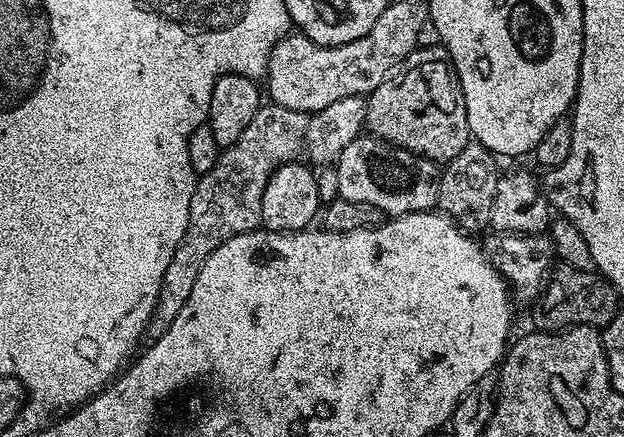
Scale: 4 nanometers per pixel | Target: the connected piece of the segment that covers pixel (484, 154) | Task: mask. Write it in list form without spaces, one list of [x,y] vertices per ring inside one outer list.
[[[470,142],[457,157],[453,157],[442,168],[439,176],[438,210],[448,215],[460,229],[468,233],[482,232],[490,224],[489,209],[493,209],[493,193],[501,174],[496,156],[486,151],[477,142]]]

